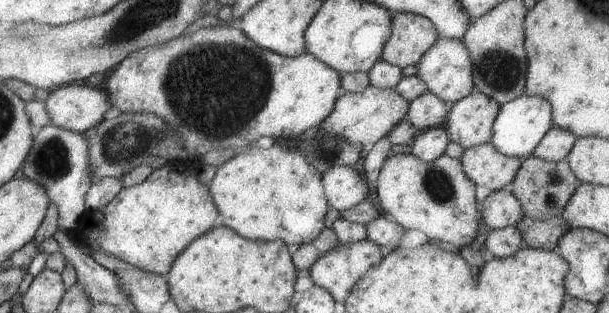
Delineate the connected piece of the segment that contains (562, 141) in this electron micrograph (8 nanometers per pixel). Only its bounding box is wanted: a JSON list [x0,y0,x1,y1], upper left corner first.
[533,124,577,161]

